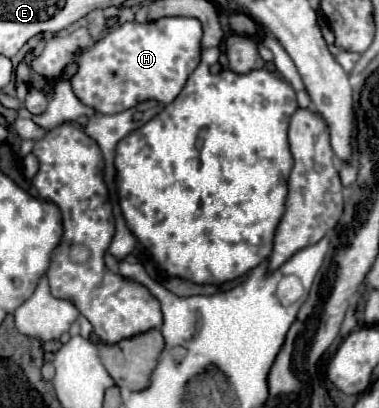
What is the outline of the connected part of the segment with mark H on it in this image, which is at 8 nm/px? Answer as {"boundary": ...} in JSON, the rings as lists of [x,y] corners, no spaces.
{"boundary":[[[159,18],[153,22],[137,24],[137,22],[125,22],[117,28],[113,28],[109,34],[105,34],[99,40],[93,40],[87,28],[77,28],[67,36],[53,36],[47,40],[45,50],[31,62],[31,68],[41,74],[47,80],[45,94],[53,92],[53,82],[57,82],[67,64],[77,64],[77,72],[69,78],[71,88],[75,96],[89,108],[101,114],[117,114],[129,108],[135,108],[143,100],[157,100],[159,104],[173,102],[181,88],[185,86],[185,80],[189,74],[199,66],[201,62],[201,24],[199,20],[191,18]]]}

